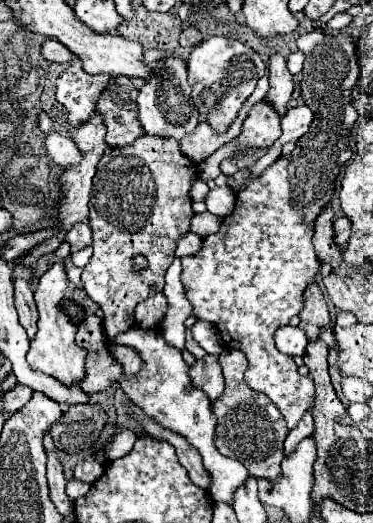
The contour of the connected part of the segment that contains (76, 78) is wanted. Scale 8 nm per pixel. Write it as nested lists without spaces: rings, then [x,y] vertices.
[[[78,59],[70,61],[70,67],[60,75],[56,85],[56,99],[68,111],[70,127],[82,127],[94,113],[96,101],[108,83],[108,75],[88,75]]]

